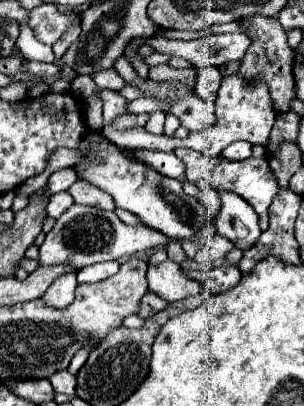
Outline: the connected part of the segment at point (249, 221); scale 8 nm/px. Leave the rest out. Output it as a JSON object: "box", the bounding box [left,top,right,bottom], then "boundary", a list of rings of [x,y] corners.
{"box":[215,190,261,250],"boundary":[[[221,190],[217,194],[221,200],[221,208],[215,220],[217,234],[233,240],[241,250],[251,248],[261,234],[259,216],[255,210],[251,210],[249,202],[239,198],[239,194],[231,194],[229,190]]]}

